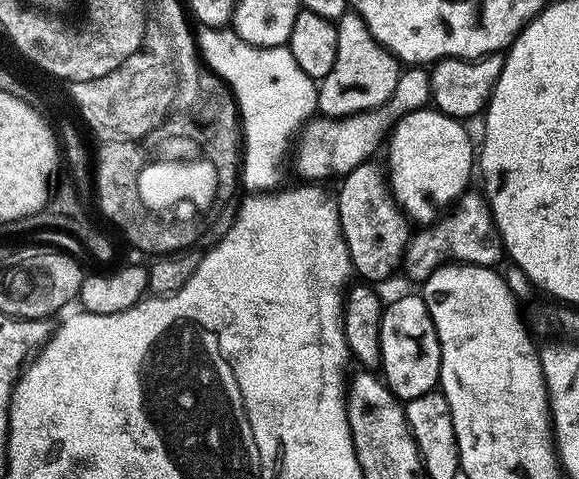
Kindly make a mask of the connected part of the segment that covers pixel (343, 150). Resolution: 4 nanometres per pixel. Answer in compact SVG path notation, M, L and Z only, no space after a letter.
M409 66L400 73L393 96L381 106L351 116L312 119L304 127L299 140L302 174L307 180L347 175L372 157L370 155L376 150L379 141L382 138L384 141L397 121L409 112L426 107L431 101L430 71L423 66Z

